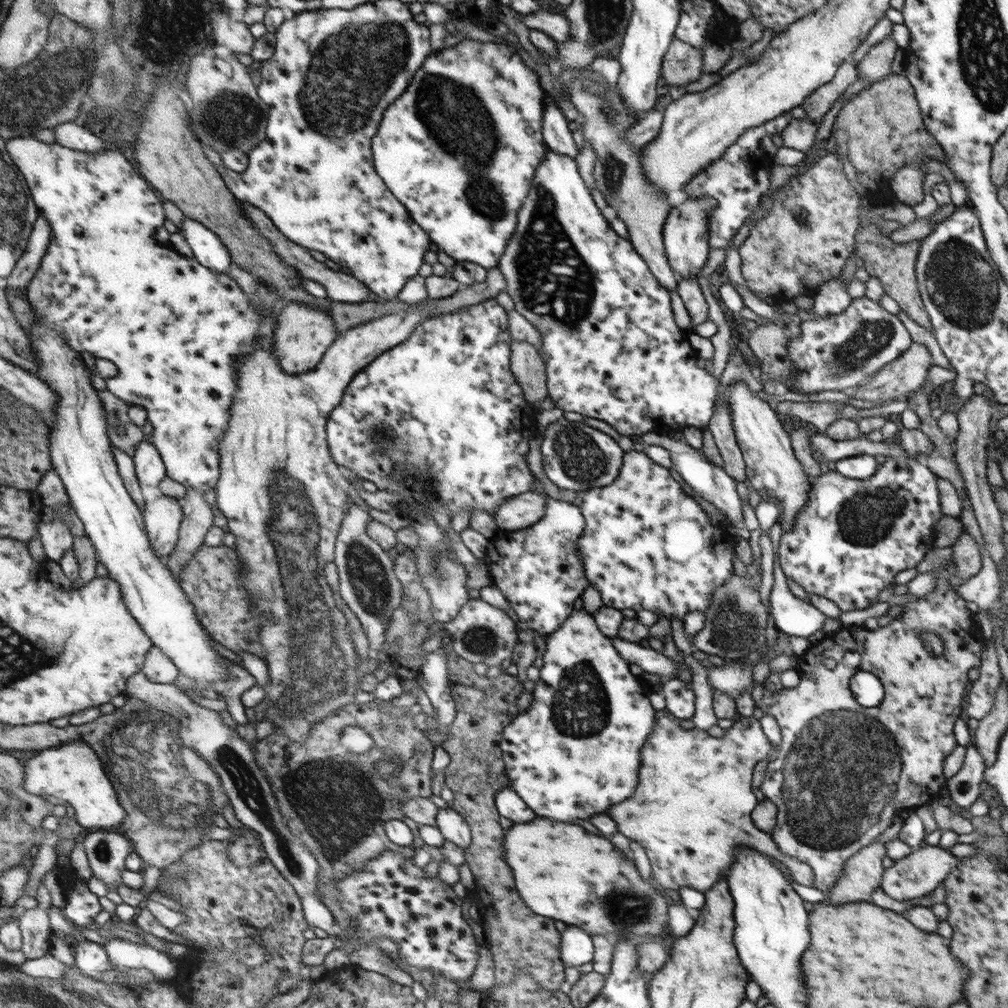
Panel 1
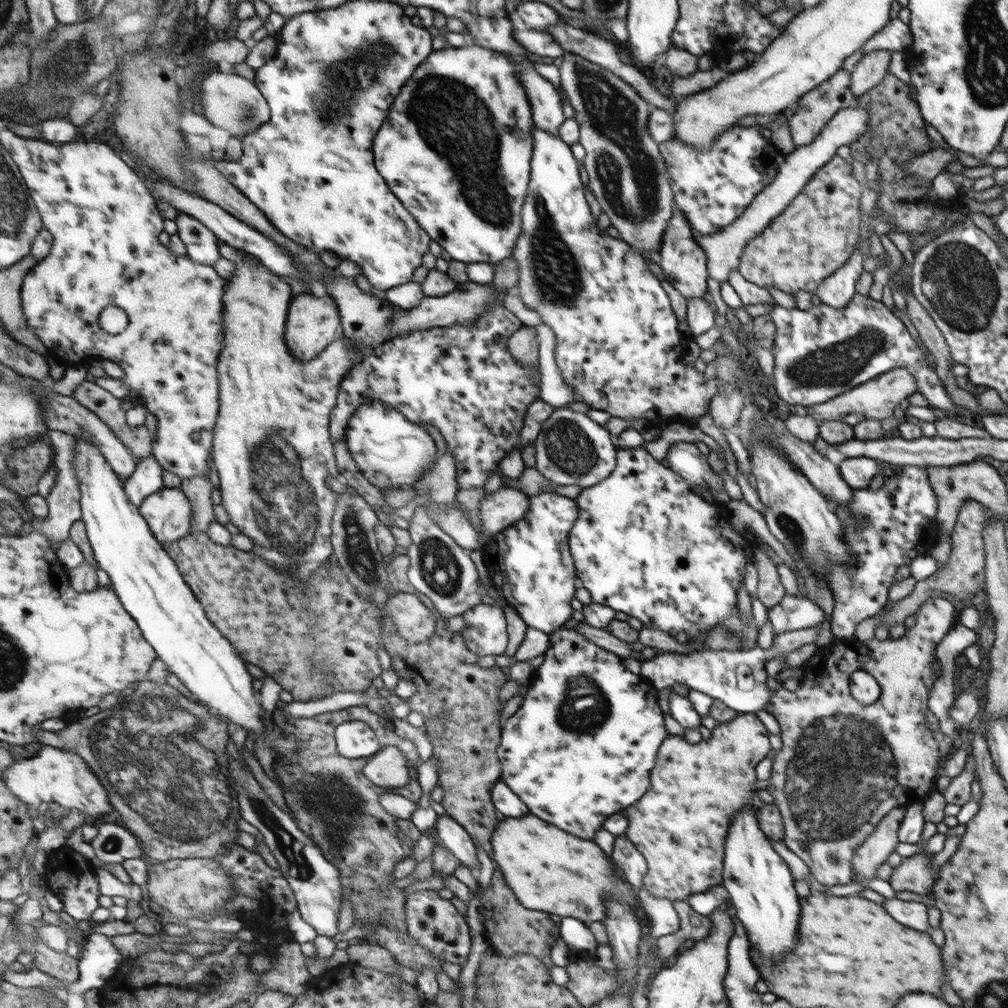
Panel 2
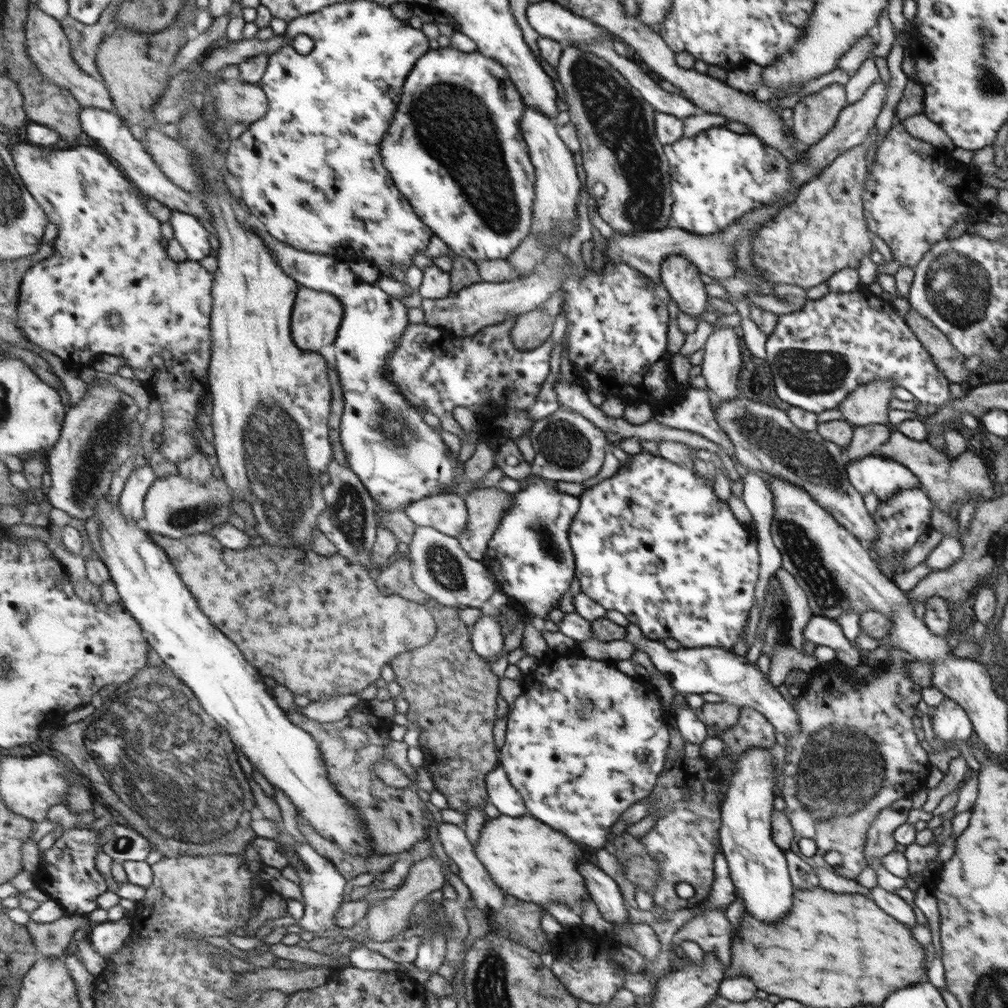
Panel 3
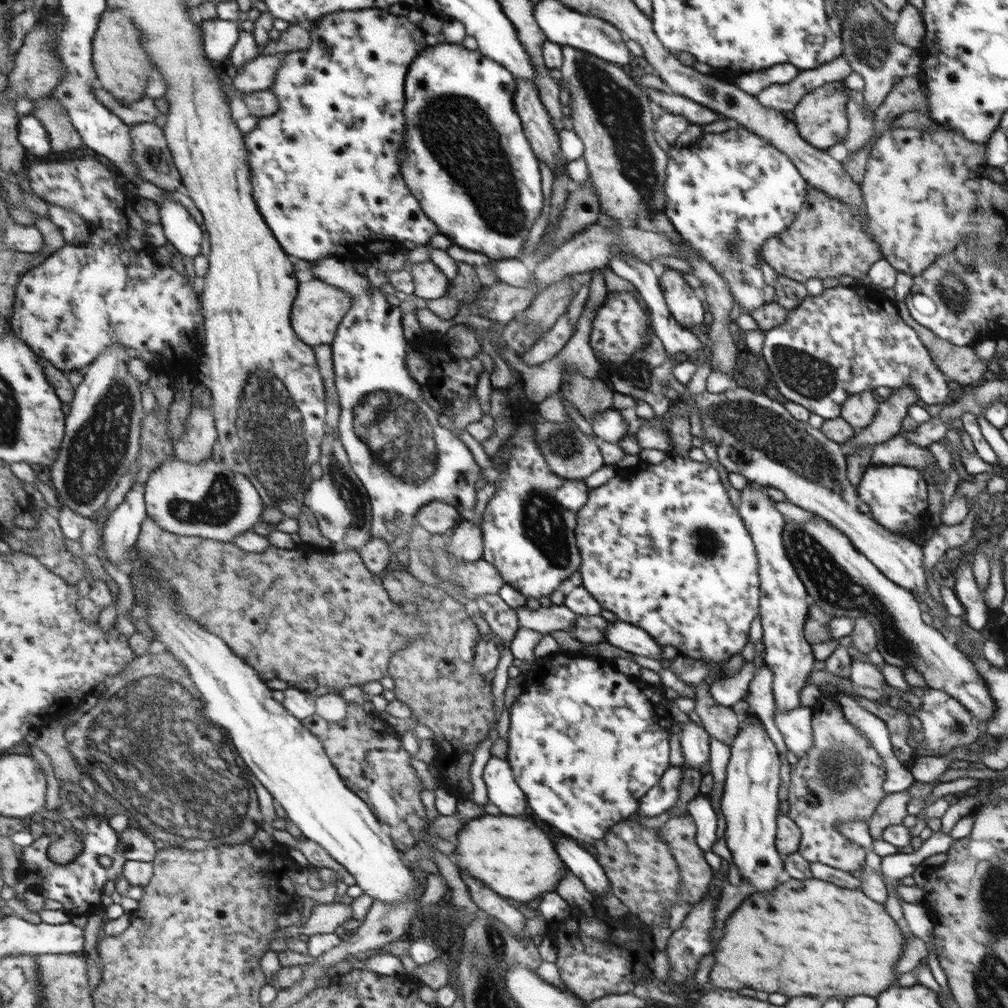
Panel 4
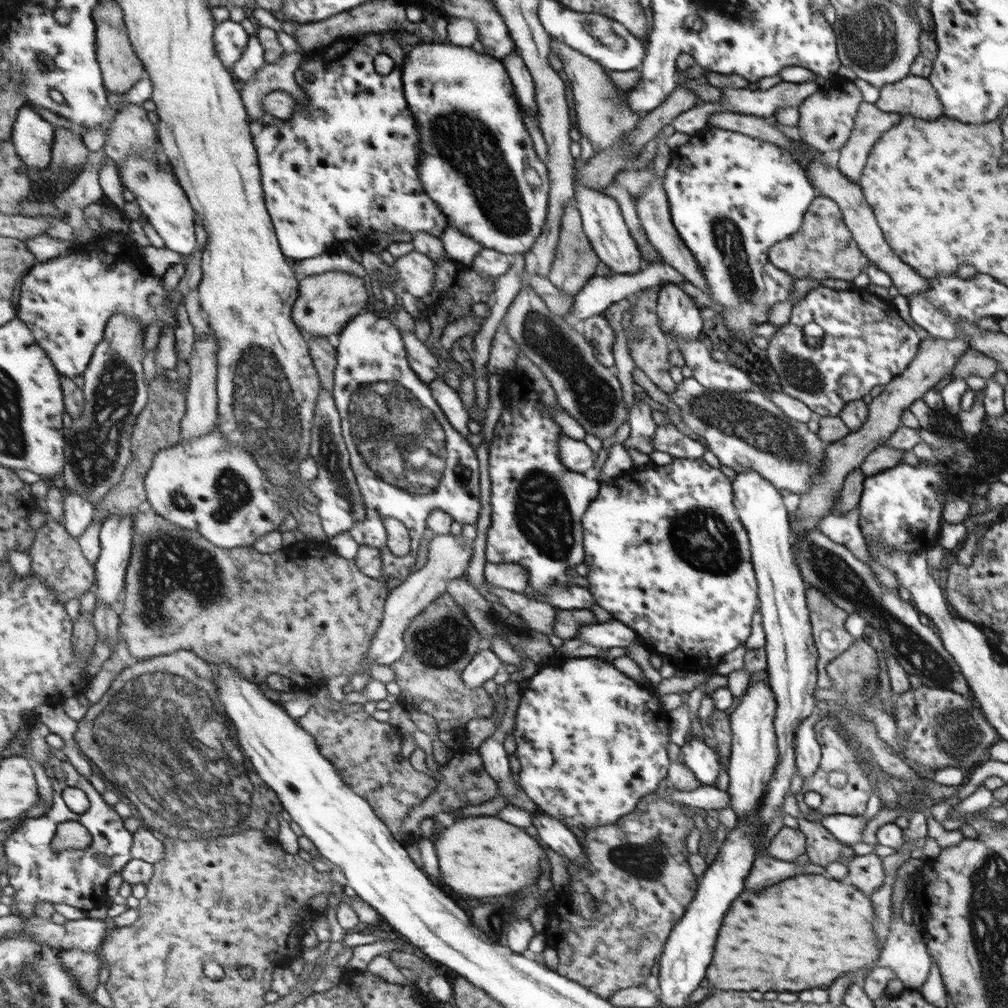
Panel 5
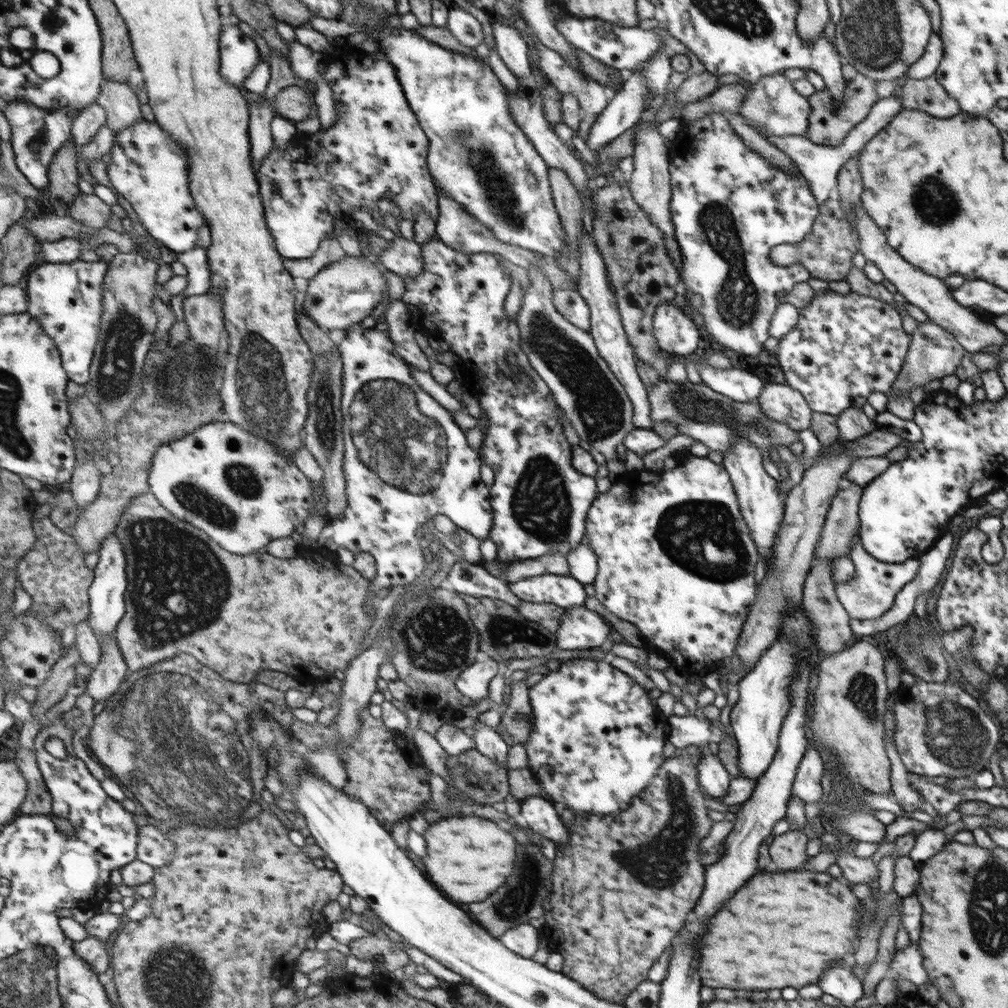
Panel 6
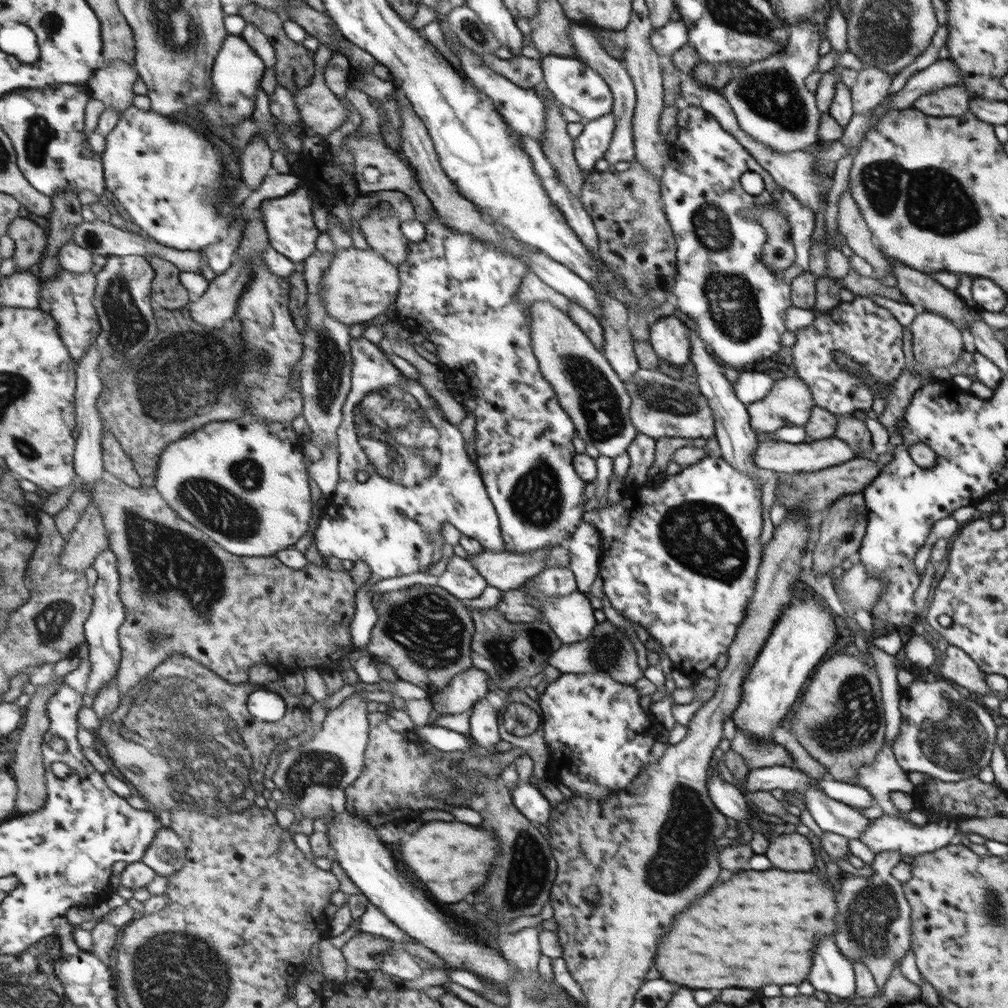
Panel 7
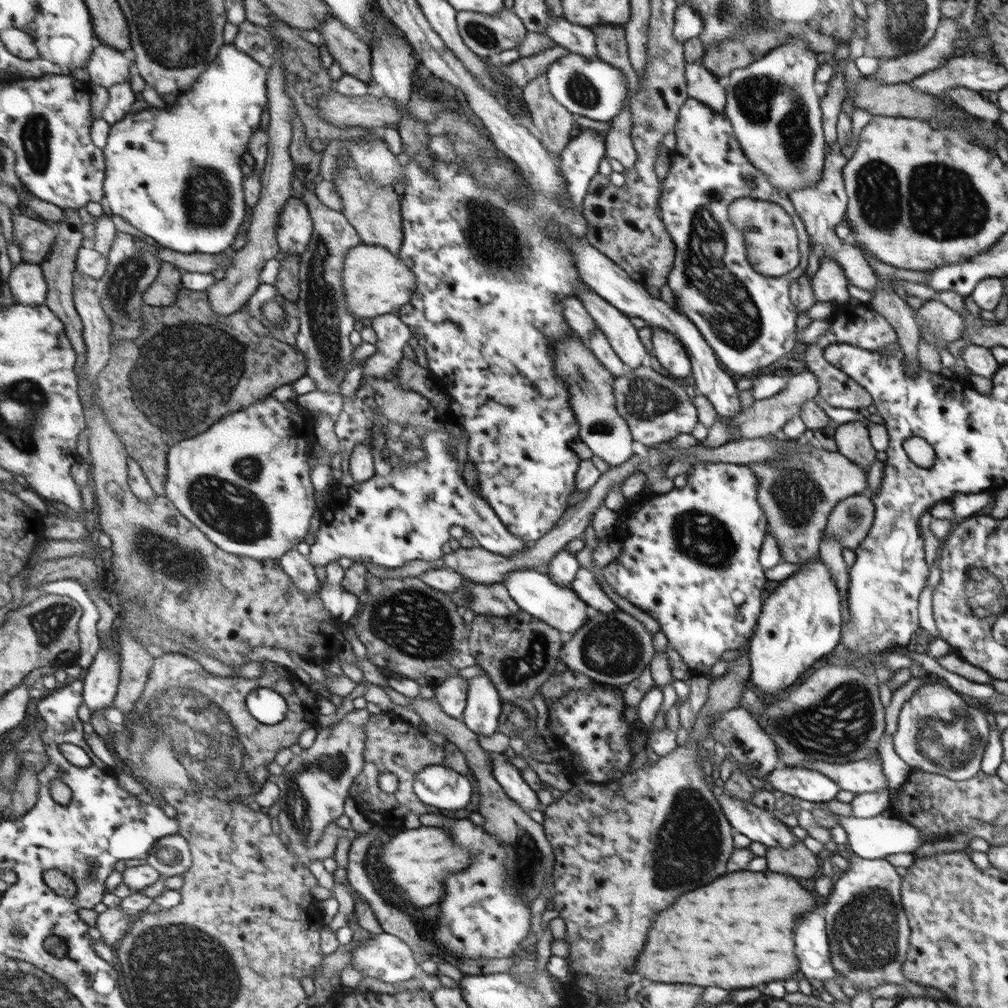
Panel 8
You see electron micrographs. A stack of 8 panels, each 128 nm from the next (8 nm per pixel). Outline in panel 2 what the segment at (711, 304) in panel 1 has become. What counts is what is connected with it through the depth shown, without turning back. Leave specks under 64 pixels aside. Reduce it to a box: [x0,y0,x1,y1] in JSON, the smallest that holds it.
[695,105,870,284]

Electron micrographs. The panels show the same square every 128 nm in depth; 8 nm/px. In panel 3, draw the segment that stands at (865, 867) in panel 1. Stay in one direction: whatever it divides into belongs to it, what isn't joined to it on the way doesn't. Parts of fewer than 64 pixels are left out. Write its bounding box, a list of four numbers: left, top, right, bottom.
[864,798,912,859]

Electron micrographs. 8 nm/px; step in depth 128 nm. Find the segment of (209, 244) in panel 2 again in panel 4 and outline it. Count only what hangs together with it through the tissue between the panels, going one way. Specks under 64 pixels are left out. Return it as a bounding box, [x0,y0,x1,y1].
[157,198,205,258]

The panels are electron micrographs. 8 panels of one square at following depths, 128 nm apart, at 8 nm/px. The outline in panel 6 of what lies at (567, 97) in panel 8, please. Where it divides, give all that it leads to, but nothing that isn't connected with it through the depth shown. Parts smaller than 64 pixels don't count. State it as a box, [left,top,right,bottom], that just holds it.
[533,34,608,142]

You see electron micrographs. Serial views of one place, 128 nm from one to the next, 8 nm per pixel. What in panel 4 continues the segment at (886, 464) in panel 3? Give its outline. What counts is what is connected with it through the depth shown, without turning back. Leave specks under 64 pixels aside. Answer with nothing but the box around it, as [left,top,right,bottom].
[858,463,928,540]

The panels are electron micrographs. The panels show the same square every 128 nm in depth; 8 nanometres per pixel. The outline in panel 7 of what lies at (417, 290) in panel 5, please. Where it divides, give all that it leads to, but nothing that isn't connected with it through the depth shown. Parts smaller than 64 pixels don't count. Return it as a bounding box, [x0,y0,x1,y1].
[359,203,410,266]

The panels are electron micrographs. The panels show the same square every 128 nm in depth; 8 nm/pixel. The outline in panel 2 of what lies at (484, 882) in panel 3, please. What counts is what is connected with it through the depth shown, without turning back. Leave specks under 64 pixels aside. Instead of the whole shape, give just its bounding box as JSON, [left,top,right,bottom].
[434,814,480,877]

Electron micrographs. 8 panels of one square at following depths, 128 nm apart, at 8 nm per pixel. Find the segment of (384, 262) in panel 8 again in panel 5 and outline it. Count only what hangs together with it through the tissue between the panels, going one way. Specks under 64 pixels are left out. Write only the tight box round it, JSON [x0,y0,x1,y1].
[294,271,368,337]

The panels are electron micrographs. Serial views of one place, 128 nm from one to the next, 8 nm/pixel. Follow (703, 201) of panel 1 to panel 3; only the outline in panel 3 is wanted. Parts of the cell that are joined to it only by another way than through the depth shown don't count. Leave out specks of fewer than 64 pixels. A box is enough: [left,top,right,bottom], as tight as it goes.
[661,255,706,318]

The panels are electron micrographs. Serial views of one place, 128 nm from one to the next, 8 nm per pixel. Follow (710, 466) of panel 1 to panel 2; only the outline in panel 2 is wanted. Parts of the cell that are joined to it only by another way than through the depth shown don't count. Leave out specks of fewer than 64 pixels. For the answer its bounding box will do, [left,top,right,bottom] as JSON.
[667,442,724,496]

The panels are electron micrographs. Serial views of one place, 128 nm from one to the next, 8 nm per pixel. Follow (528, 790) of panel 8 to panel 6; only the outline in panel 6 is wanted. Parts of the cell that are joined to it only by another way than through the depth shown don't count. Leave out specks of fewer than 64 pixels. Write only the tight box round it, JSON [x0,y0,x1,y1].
[519,795,569,844]

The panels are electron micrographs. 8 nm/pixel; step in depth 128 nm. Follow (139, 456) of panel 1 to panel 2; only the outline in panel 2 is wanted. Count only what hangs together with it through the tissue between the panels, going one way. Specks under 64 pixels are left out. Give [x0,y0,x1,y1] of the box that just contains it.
[125,455,165,506]

